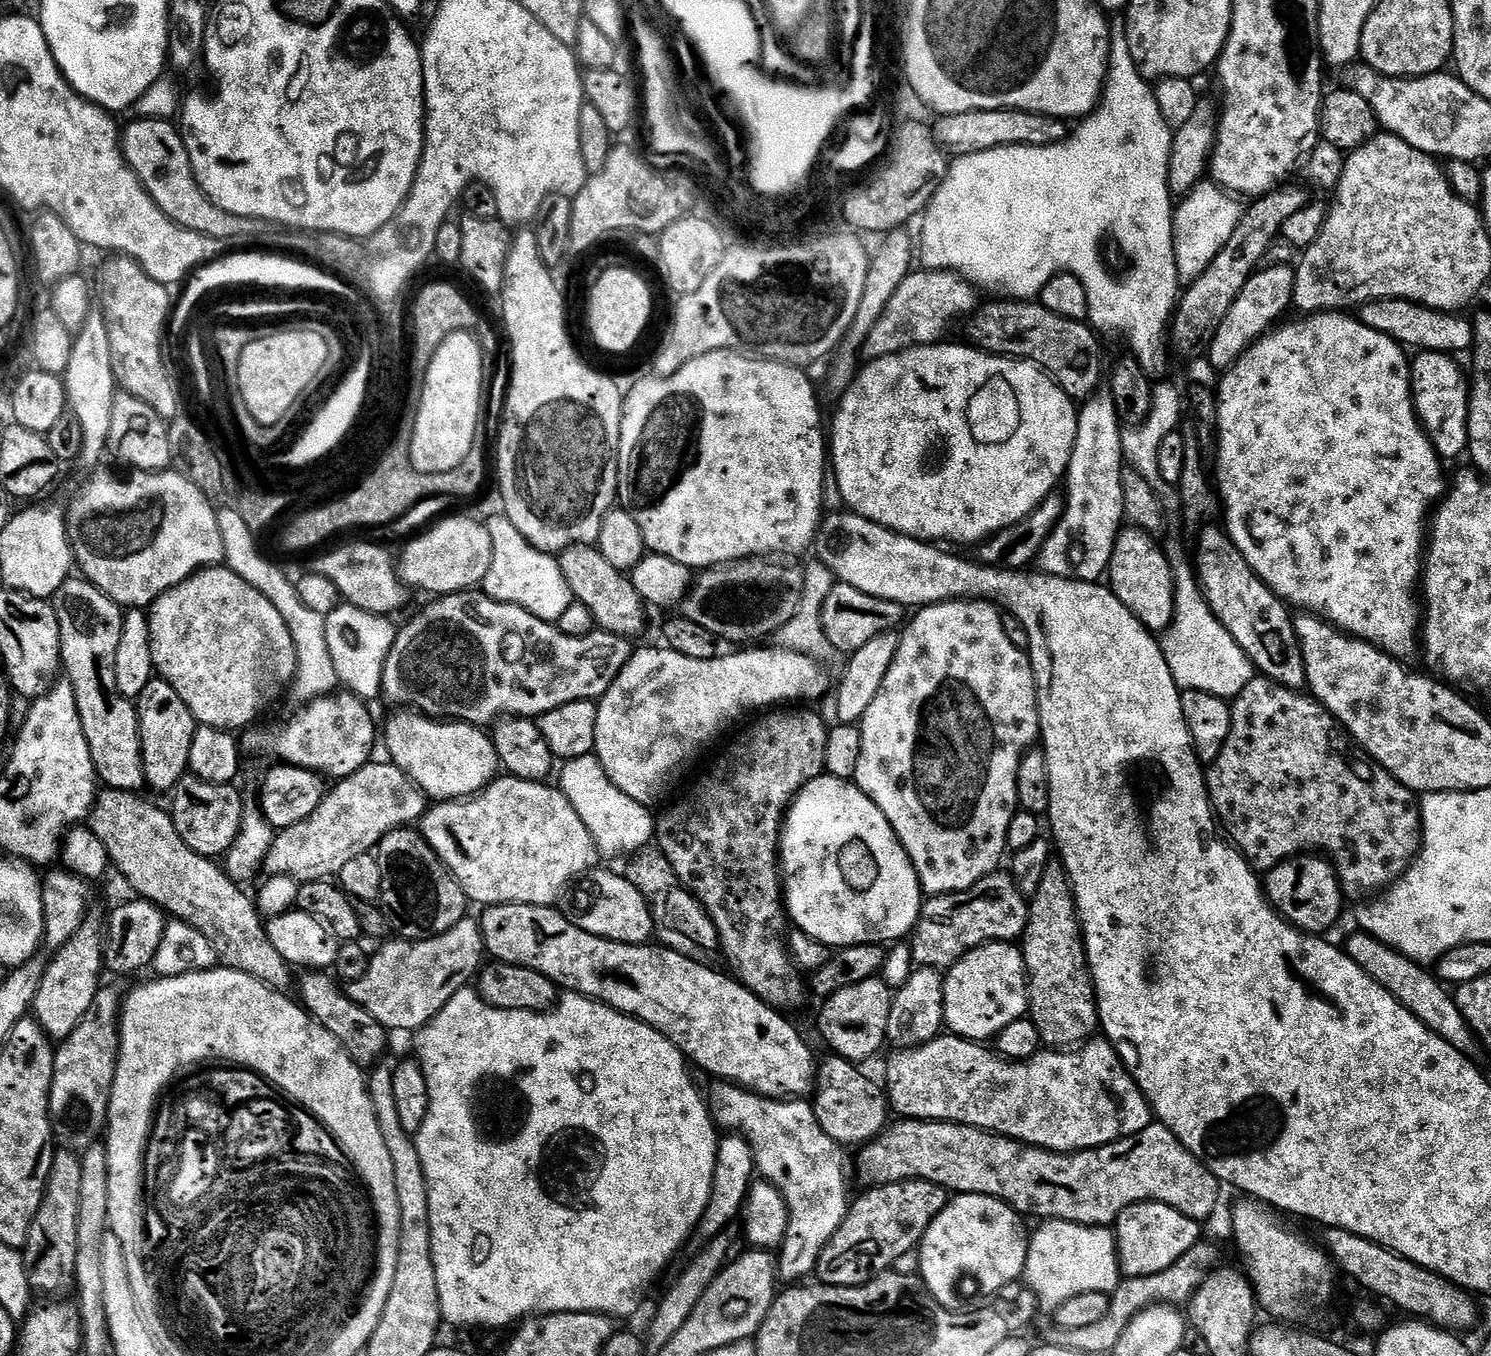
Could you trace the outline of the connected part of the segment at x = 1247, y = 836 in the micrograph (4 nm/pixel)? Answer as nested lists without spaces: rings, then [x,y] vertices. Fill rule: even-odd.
[[[1253,678],[1240,695],[1231,701],[1232,735],[1217,755],[1221,756],[1213,762],[1212,769],[1209,767],[1206,772],[1208,795],[1212,797],[1212,807],[1219,823],[1223,827],[1224,824],[1228,827],[1227,835],[1230,837],[1231,843],[1239,848],[1240,853],[1257,870],[1271,870],[1280,864],[1285,864],[1288,860],[1300,858],[1305,854],[1319,854],[1332,861],[1336,875],[1339,876],[1340,883],[1345,893],[1348,894],[1366,891],[1368,876],[1392,876],[1391,878],[1403,876],[1405,871],[1411,868],[1412,861],[1418,855],[1417,793],[1411,792],[1409,788],[1403,788],[1385,768],[1381,768],[1367,755],[1360,754],[1356,760],[1357,749],[1354,747],[1352,737],[1344,729],[1344,725],[1324,709],[1324,705],[1319,699],[1311,700],[1310,697],[1303,696],[1304,694],[1303,691],[1287,688],[1267,678]]]

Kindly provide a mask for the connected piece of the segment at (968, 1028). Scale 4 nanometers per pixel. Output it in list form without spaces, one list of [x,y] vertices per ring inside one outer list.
[[[993,942],[967,952],[944,977],[944,1022],[947,1031],[964,1040],[988,1042],[1029,1011],[1028,973],[1023,951],[1012,942]]]

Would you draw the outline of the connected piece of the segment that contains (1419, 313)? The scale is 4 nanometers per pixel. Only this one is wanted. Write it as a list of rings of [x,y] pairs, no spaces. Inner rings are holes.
[[[1377,300],[1365,304],[1359,309],[1358,319],[1370,330],[1378,330],[1394,338],[1405,349],[1421,352],[1447,352],[1461,354],[1473,347],[1474,324],[1471,319],[1463,320],[1463,315],[1440,312],[1436,308],[1427,308],[1413,300]]]

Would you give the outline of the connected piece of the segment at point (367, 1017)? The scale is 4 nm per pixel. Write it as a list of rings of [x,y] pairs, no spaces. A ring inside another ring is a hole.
[[[308,970],[301,975],[304,977],[300,980],[299,999],[303,1007],[323,1028],[330,1030],[344,1044],[357,1064],[369,1066],[368,1064],[378,1063],[388,1048],[389,1029],[382,1027],[361,1004],[350,999],[347,991],[343,987],[339,988],[328,975],[324,970]]]

